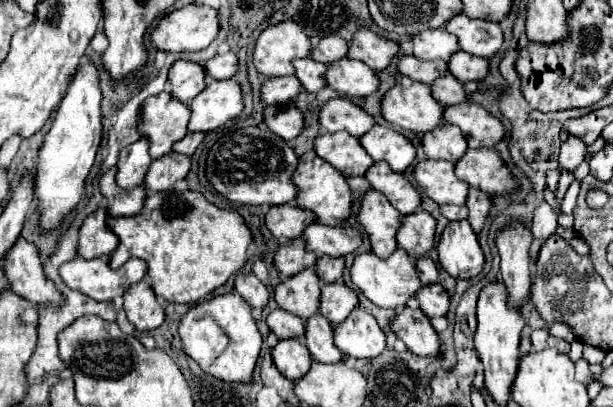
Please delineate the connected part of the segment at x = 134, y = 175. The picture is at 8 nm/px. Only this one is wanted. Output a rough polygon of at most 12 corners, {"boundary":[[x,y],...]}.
{"boundary":[[147,138],[119,154],[117,184],[141,186],[151,166]]}

